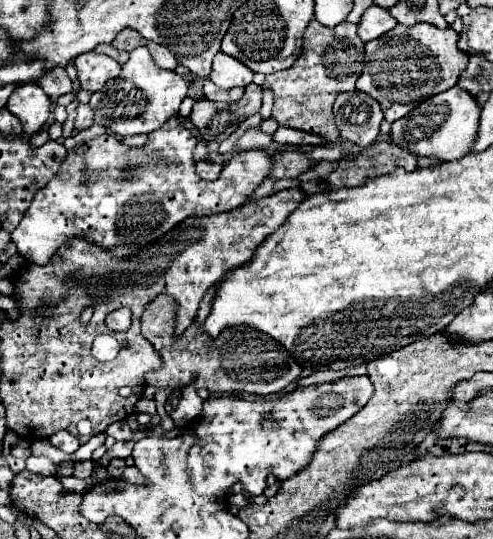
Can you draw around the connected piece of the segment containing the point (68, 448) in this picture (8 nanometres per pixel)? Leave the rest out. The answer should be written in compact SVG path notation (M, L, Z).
M66 430L52 434L48 440L50 440L52 446L60 448L60 450L66 452L66 454L74 454L74 452L78 450L78 446L80 446L80 442L78 442L70 432L66 432Z

